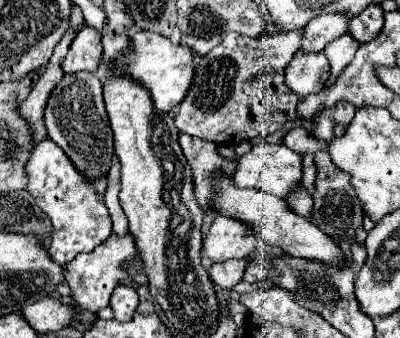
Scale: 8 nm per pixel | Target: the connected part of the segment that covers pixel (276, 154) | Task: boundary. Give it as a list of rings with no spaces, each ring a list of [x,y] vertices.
[[[265,142],[255,144],[249,154],[239,158],[239,166],[233,176],[237,188],[255,188],[279,198],[285,198],[291,186],[295,186],[299,180],[301,180],[301,156],[289,150],[285,144],[265,144]]]

